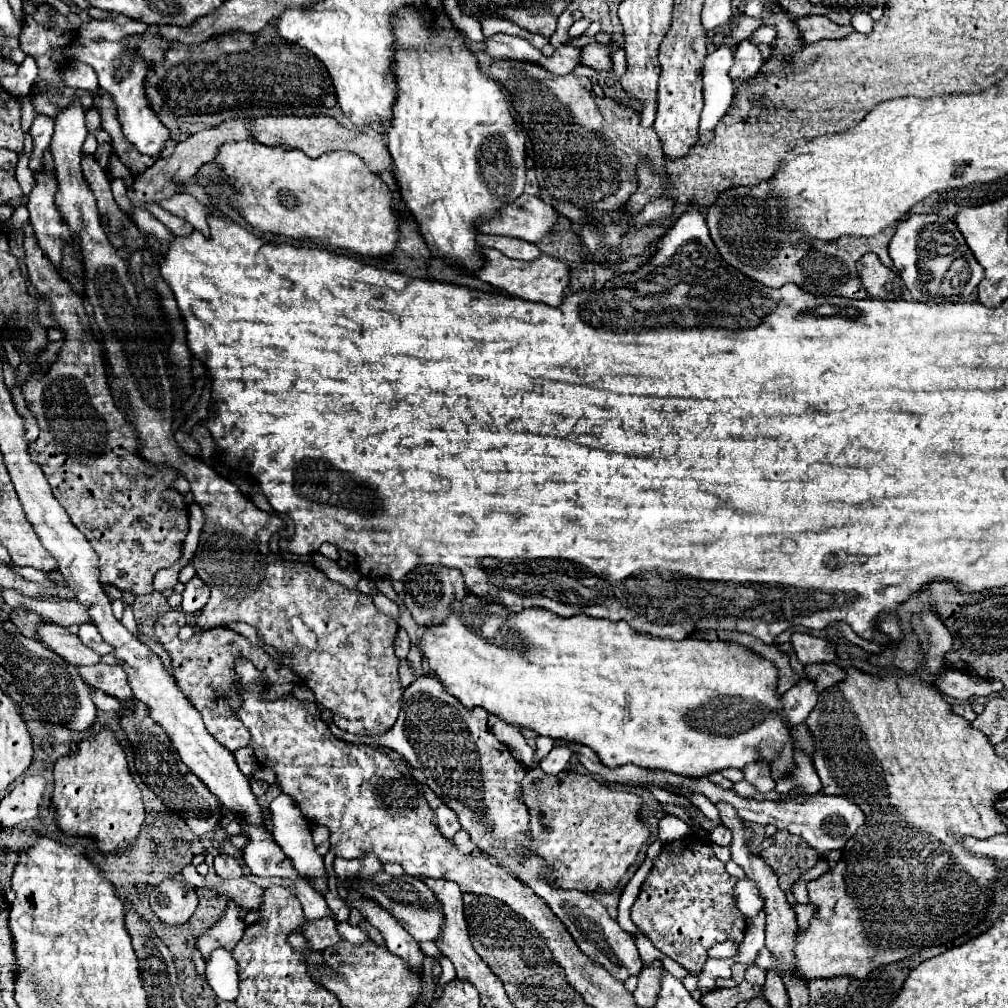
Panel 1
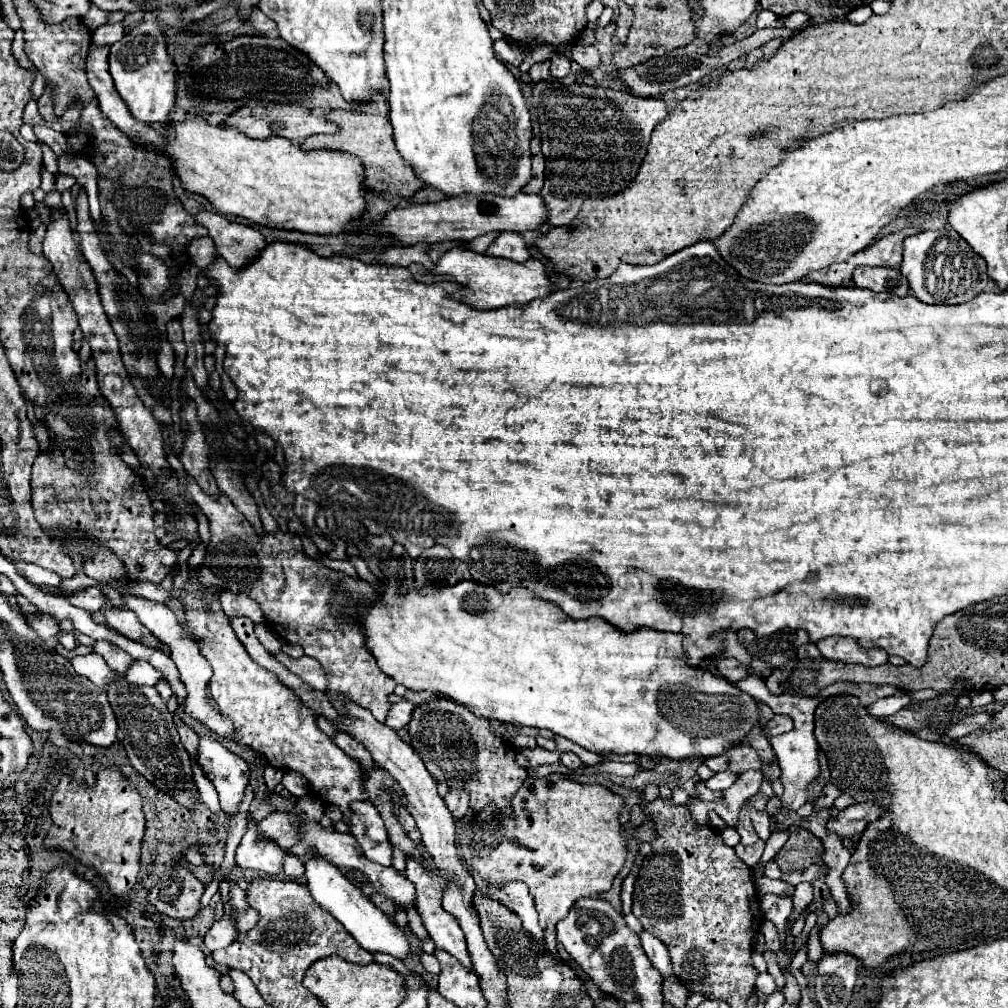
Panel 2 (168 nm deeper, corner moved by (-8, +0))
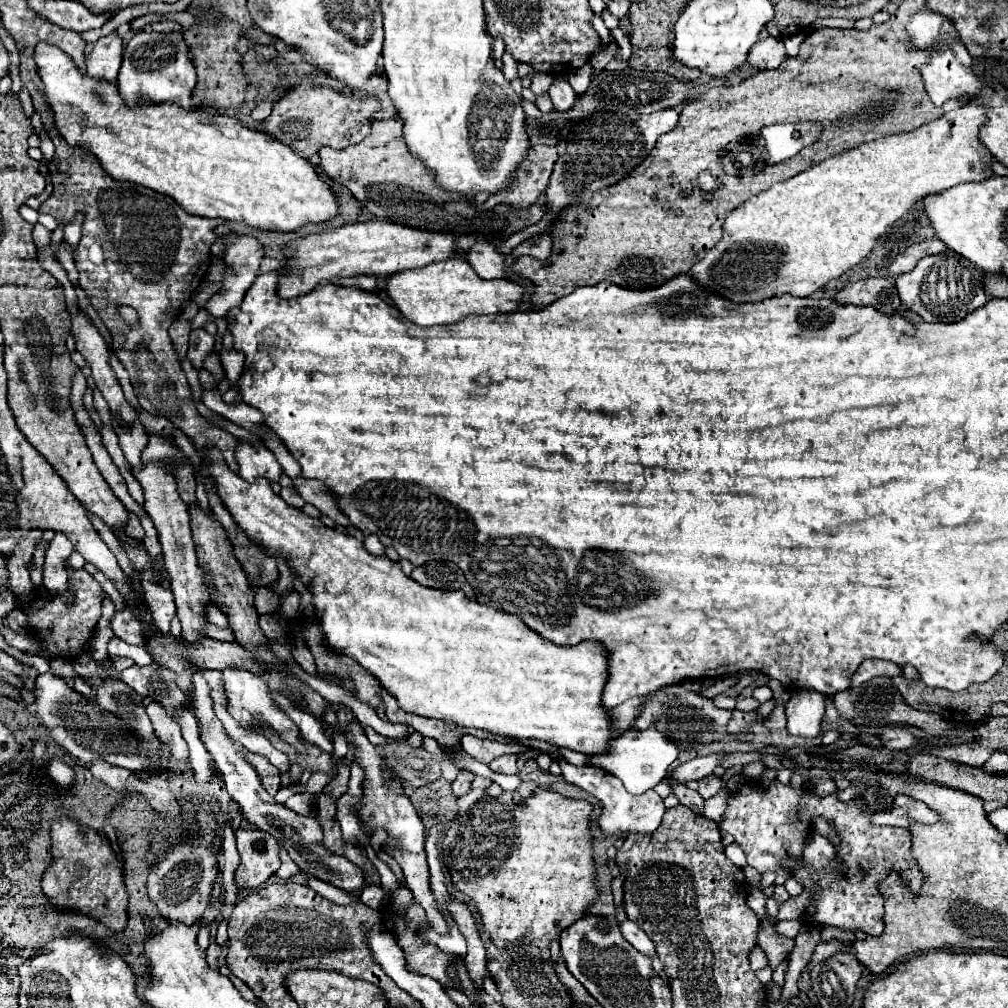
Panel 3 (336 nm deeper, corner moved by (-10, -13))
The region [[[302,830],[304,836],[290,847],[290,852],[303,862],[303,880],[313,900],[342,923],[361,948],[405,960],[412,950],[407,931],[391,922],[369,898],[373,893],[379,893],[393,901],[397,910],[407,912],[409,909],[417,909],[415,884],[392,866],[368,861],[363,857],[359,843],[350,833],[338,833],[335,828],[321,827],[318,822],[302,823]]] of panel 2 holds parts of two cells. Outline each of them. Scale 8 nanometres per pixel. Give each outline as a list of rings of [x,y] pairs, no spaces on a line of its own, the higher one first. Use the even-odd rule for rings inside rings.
[[[318,822],[302,823],[302,830],[304,836],[301,841],[290,847],[290,852],[296,857],[307,858],[312,854],[325,857],[326,861],[336,865],[344,877],[352,881],[353,885],[357,886],[357,889],[361,890],[365,897],[370,898],[373,893],[379,893],[379,895],[384,895],[393,901],[397,910],[401,909],[401,911],[407,912],[409,909],[417,909],[415,884],[404,873],[397,871],[392,866],[382,866],[368,861],[366,857],[363,857],[359,843],[352,834],[338,833],[335,828],[321,827]]]
[[[317,854],[307,858],[300,858],[304,865],[304,878],[311,897],[326,911],[329,911],[345,929],[351,933],[357,944],[369,952],[383,952],[400,960],[405,960],[412,950],[407,931],[401,930],[388,919],[384,912],[365,897],[352,881],[344,877],[339,868],[325,857]]]

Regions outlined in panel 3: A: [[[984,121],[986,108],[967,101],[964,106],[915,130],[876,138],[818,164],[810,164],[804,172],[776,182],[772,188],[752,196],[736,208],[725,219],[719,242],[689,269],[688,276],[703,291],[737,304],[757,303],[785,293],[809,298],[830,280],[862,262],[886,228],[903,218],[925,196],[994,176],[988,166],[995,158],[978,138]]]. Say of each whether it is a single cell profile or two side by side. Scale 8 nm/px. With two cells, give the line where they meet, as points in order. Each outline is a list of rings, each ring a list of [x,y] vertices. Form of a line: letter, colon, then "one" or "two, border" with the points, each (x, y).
A: one

